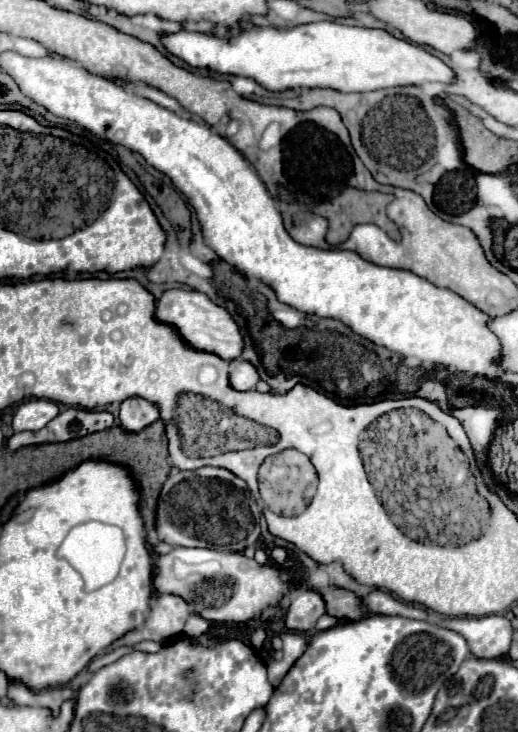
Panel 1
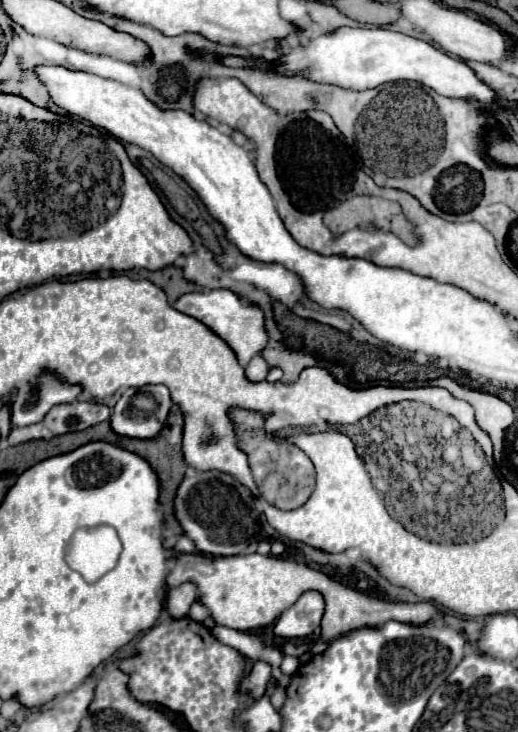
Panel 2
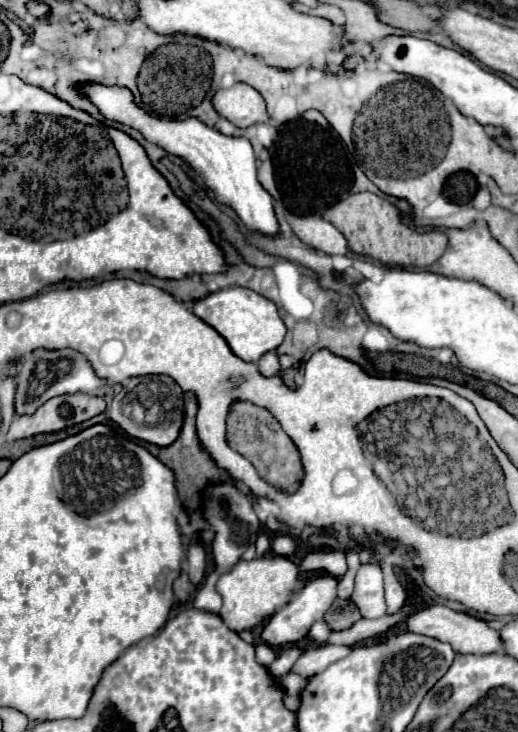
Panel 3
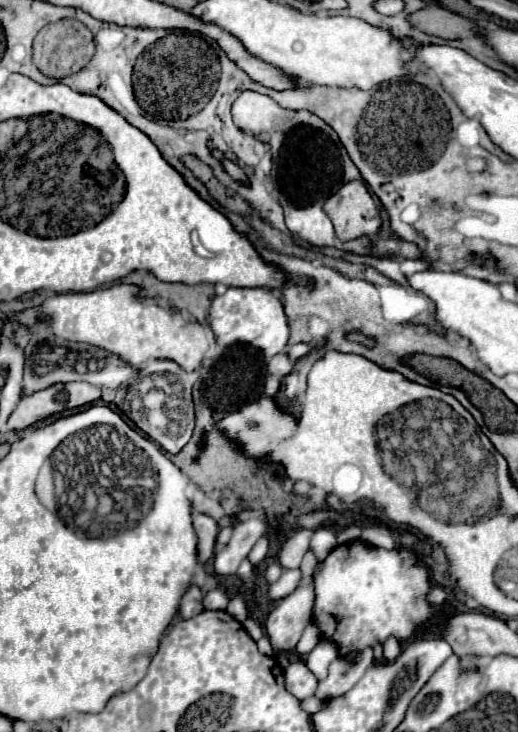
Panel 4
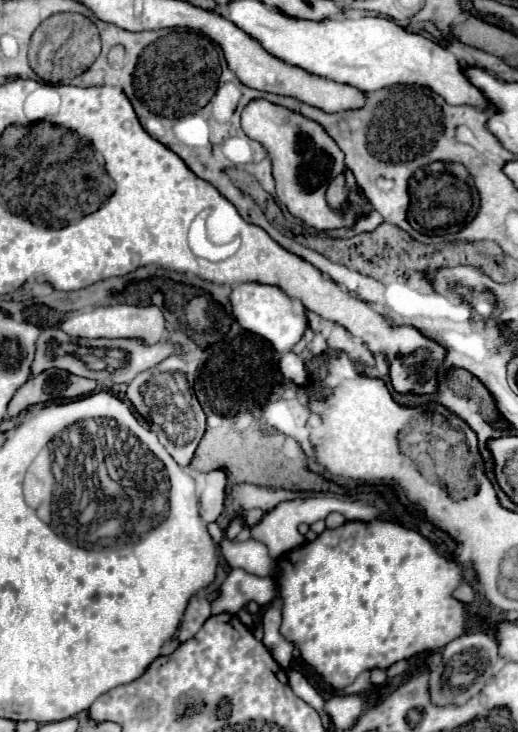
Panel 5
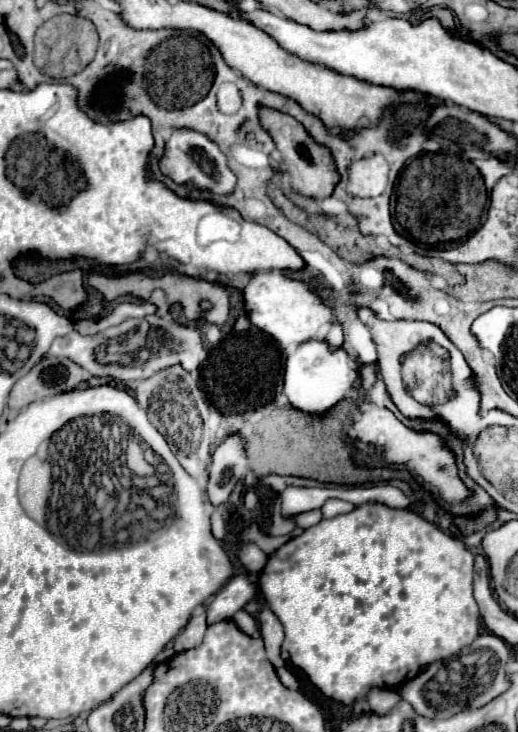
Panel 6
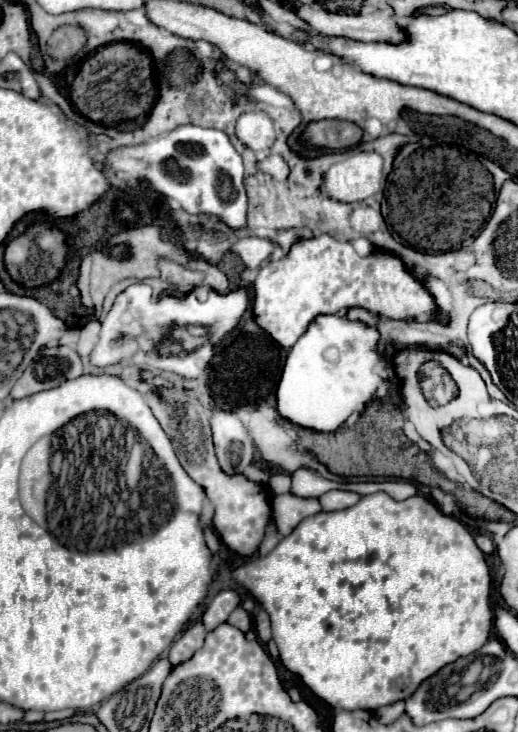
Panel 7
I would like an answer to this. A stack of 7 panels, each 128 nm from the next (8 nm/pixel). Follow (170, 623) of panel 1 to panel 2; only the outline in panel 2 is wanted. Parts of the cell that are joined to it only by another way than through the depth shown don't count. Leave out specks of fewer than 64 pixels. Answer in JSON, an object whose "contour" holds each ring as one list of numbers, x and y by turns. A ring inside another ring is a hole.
{"contour":[[186,582,182,586,170,588,166,592,166,602,164,608,172,618,176,616,188,616,190,606,196,602,196,586,192,582]]}

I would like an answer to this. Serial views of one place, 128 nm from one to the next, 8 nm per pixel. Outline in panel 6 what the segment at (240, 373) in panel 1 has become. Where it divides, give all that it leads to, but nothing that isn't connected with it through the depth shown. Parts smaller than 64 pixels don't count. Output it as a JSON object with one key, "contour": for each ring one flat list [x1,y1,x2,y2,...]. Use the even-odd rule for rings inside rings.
{"contour":[[312,340,296,348,286,360,284,394,290,404,306,414,324,414,334,408,342,398,348,398,358,386,358,364,340,348,336,352,326,350,324,342]]}

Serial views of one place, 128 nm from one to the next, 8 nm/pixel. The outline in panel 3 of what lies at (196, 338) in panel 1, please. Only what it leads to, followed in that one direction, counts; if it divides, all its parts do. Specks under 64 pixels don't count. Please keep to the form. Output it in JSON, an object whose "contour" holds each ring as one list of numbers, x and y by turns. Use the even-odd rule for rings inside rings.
{"contour":[[242,286,222,288,214,294,208,294,206,298,196,300,192,312,206,324,210,324,216,332,220,332,232,352,246,362,258,362,264,352,276,350,286,334,286,326,280,320,276,306,268,298]]}

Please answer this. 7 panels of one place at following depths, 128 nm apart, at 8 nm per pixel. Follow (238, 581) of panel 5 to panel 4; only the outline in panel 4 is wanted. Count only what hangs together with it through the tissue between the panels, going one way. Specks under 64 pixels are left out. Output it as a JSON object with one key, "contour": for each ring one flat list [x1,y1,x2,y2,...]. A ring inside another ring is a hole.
{"contour":[[284,570,282,578,278,582,274,582,268,590,268,596,272,600,280,600,284,596,288,596,296,586,298,586,298,580,300,580,300,570]]}

